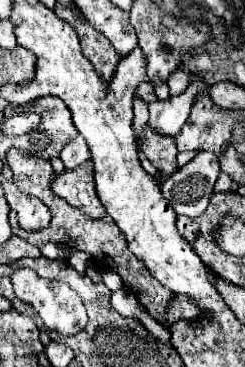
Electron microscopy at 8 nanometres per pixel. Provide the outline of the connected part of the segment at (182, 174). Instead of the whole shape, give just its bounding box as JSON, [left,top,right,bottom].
[162,150,218,218]

